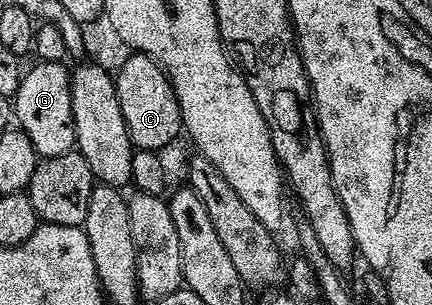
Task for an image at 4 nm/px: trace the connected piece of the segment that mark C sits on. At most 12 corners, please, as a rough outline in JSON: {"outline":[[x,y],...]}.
{"outline":[[133,52],[115,73],[134,149],[160,153],[183,125],[165,69]]}

